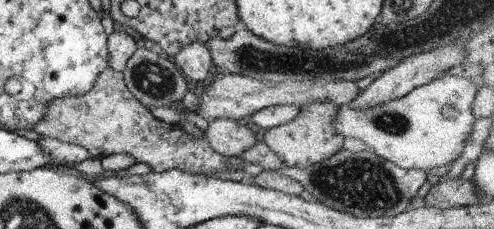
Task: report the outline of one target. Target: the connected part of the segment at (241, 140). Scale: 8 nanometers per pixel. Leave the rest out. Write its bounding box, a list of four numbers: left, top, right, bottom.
[203,119,255,157]

